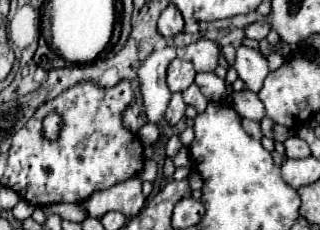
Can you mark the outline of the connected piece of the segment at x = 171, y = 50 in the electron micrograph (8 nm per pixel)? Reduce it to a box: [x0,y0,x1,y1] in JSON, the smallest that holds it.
[139,47,177,123]

